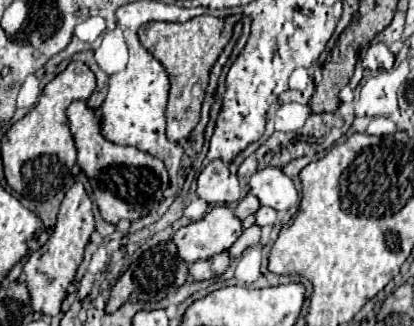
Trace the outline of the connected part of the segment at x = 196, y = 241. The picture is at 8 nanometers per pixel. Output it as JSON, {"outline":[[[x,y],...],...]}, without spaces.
{"outline":[[[214,206],[200,222],[192,222],[180,228],[172,242],[178,248],[178,256],[192,264],[196,260],[210,260],[212,256],[228,250],[242,232],[240,220],[228,206]]]}

